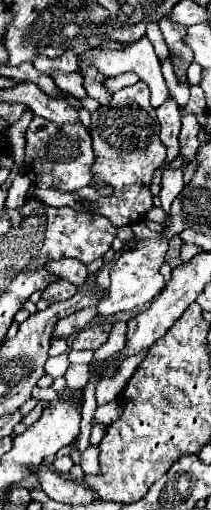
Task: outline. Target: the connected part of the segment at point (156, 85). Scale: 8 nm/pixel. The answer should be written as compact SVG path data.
M147 37L125 45L123 49L89 49L83 55L79 55L79 61L85 65L95 65L97 71L103 71L103 75L107 77L125 71L135 71L139 79L149 85L151 103L155 107L161 105L165 95L169 95L161 73L161 61L153 53L153 45Z

